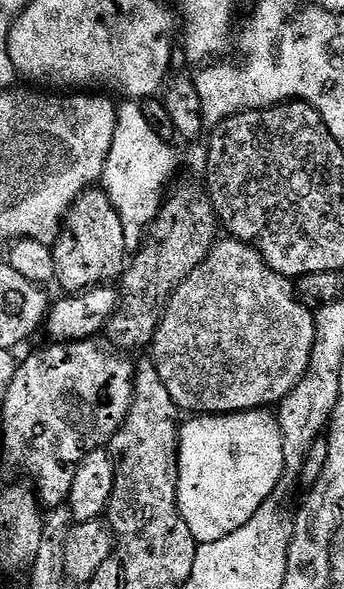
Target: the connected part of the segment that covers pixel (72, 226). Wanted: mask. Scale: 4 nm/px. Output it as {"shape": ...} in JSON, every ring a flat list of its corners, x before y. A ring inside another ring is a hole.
{"shape":[[89,188,73,202,54,240,60,243,60,250,64,250,64,254,60,254,60,262,84,262,84,271,89,280,119,279,126,269,124,254,127,255,129,249,122,232,122,220,103,189]]}

